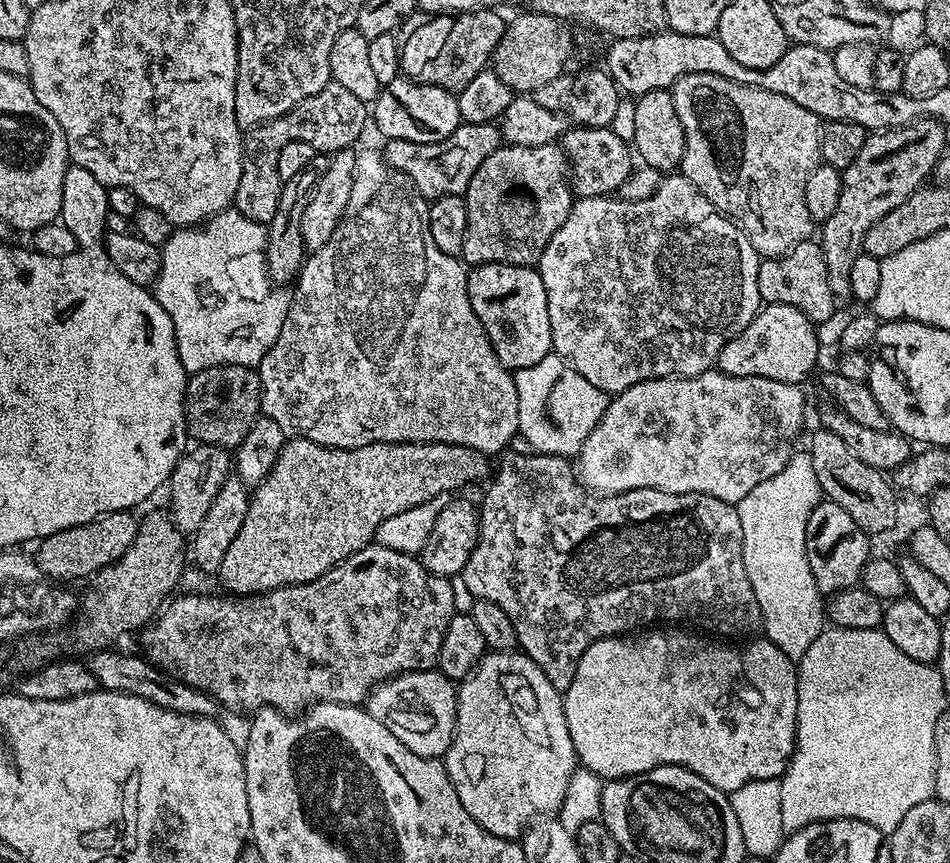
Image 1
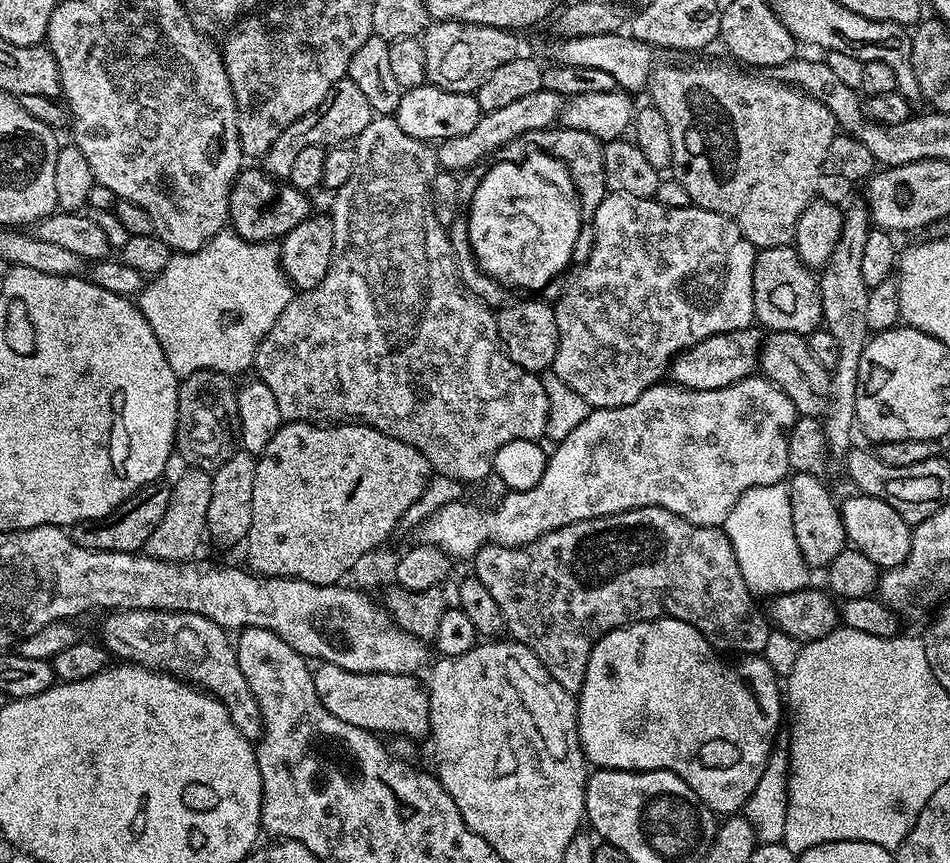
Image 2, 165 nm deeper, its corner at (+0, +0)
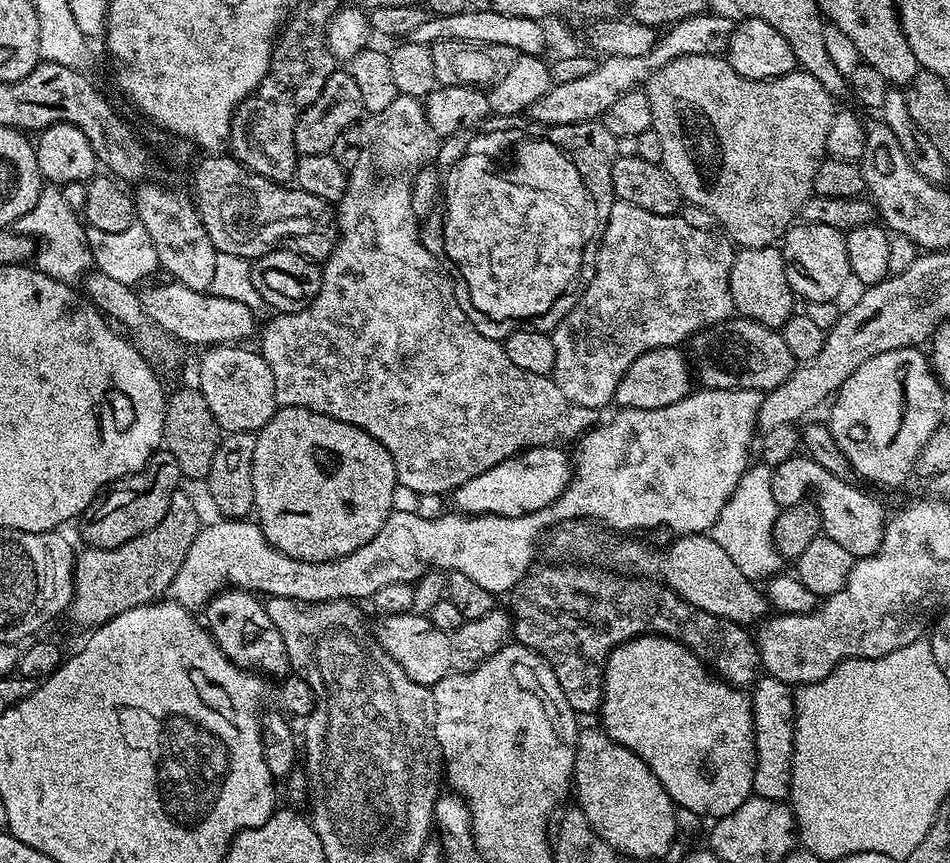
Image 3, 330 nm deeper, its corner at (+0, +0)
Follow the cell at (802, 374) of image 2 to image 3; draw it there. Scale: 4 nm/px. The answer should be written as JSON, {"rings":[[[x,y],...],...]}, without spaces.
{"rings":[[[723,320],[705,331],[697,332],[691,337],[691,344],[691,355],[694,357],[694,368],[698,373],[699,383],[706,388],[752,388],[763,394],[782,386],[782,382],[786,382],[786,378],[790,378],[792,371],[798,367],[798,361],[786,346],[781,333],[753,320]]]}

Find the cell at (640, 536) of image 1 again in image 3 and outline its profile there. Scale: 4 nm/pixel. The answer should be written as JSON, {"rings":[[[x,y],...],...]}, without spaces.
{"rings":[[[580,562],[551,563],[541,568],[533,567],[511,590],[510,615],[514,625],[514,640],[538,653],[551,666],[554,678],[558,678],[558,686],[562,686],[562,694],[566,694],[566,702],[570,702],[577,714],[599,713],[604,697],[604,667],[608,654],[635,636],[659,634],[679,640],[703,660],[715,675],[737,688],[747,689],[761,675],[760,651],[753,633],[745,625],[718,618],[706,610],[698,610],[659,582],[645,582],[616,570],[603,572],[600,566],[585,566]]]}

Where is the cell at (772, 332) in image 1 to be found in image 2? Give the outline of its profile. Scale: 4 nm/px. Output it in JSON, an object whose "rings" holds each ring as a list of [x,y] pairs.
{"rings":[[[756,326],[714,334],[676,355],[670,365],[671,383],[690,390],[722,390],[722,386],[745,380],[757,371],[761,343],[762,332]]]}

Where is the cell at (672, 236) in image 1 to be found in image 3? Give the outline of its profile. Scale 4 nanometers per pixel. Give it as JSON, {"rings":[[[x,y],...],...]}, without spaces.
{"rings":[[[625,200],[613,204],[599,237],[600,253],[596,256],[596,277],[584,288],[580,301],[561,318],[550,335],[554,342],[552,379],[558,390],[577,408],[603,410],[616,398],[622,374],[634,366],[642,354],[655,348],[675,348],[683,345],[697,332],[733,315],[730,296],[730,266],[734,245],[727,236],[699,229],[684,222],[680,214],[663,216]]]}

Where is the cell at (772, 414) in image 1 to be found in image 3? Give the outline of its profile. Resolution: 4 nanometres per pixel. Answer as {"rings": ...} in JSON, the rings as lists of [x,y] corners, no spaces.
{"rings":[[[701,387],[699,390],[689,392],[686,398],[682,398],[670,406],[662,406],[658,410],[634,410],[633,408],[619,409],[619,411],[615,413],[617,416],[614,417],[609,424],[604,424],[604,422],[597,423],[596,427],[591,428],[590,431],[585,432],[584,435],[580,437],[578,443],[575,445],[575,448],[577,448],[576,456],[574,452],[574,475],[572,479],[568,481],[567,490],[564,491],[564,493],[562,493],[562,495],[560,495],[550,506],[546,506],[542,510],[534,510],[530,514],[522,514],[521,516],[495,516],[494,514],[486,514],[485,516],[465,516],[463,512],[448,510],[448,513],[446,513],[445,516],[436,516],[433,520],[420,512],[393,512],[392,515],[386,518],[382,530],[378,530],[378,534],[374,534],[374,538],[370,538],[370,542],[366,542],[366,546],[358,546],[358,550],[354,550],[354,554],[346,554],[342,558],[331,560],[330,562],[302,562],[298,558],[290,558],[290,554],[282,554],[282,550],[270,546],[270,542],[262,534],[259,523],[253,522],[251,519],[216,518],[216,521],[214,521],[213,524],[205,523],[194,538],[194,542],[190,546],[190,551],[186,553],[186,562],[182,562],[182,570],[178,570],[178,574],[174,574],[174,582],[170,582],[170,586],[166,593],[167,599],[171,601],[171,603],[180,604],[186,609],[200,610],[207,605],[208,601],[211,600],[217,592],[231,586],[233,589],[259,594],[264,598],[277,596],[278,598],[286,598],[287,600],[299,600],[302,604],[321,604],[327,600],[364,602],[372,597],[374,590],[382,590],[382,586],[412,584],[419,580],[425,572],[432,569],[439,570],[445,574],[450,572],[466,574],[466,578],[470,578],[473,582],[478,582],[478,586],[482,586],[485,590],[490,590],[493,594],[501,594],[500,592],[508,594],[511,593],[515,584],[518,583],[518,581],[520,581],[520,579],[522,579],[533,567],[534,561],[532,561],[532,559],[536,556],[536,543],[543,538],[544,531],[546,531],[546,536],[546,533],[549,530],[555,529],[562,524],[579,521],[581,518],[588,522],[595,522],[605,529],[617,528],[617,530],[620,531],[617,533],[620,534],[635,533],[632,532],[635,528],[660,527],[669,528],[669,530],[672,531],[672,534],[707,533],[714,526],[718,514],[722,514],[722,506],[726,506],[730,494],[734,494],[734,490],[738,486],[742,474],[750,466],[748,451],[750,451],[751,448],[753,451],[754,448],[754,437],[758,432],[756,419],[758,418],[761,399],[761,393],[756,392],[752,388],[718,390],[717,388]]]}

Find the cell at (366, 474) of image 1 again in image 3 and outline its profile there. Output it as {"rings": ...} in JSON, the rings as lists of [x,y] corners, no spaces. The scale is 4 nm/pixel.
{"rings":[[[277,407],[270,422],[266,422],[266,426],[256,433],[252,477],[254,478],[254,502],[252,503],[254,516],[262,534],[270,542],[270,546],[274,546],[278,550],[282,550],[282,554],[290,554],[290,558],[298,558],[302,562],[330,562],[342,558],[346,554],[354,554],[354,550],[358,550],[358,546],[366,546],[366,542],[370,542],[370,538],[374,538],[374,534],[378,534],[378,530],[382,530],[386,518],[393,513],[392,495],[398,483],[398,469],[394,458],[390,458],[390,450],[386,450],[386,446],[382,446],[382,442],[370,438],[370,434],[366,434],[366,430],[362,430],[358,426],[350,426],[346,422],[338,422],[326,414],[318,414],[305,408]]]}

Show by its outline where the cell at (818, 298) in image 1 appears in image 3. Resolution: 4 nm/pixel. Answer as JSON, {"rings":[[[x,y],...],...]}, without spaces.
{"rings":[[[779,247],[740,248],[730,266],[730,296],[732,307],[745,320],[753,320],[767,328],[780,330],[791,319],[798,304],[786,278],[784,254]]]}

